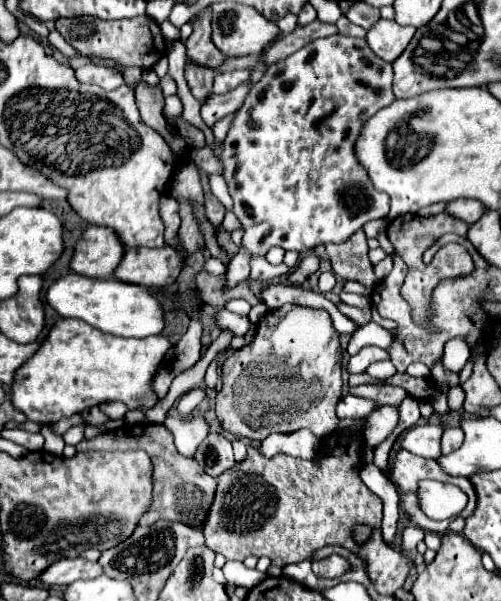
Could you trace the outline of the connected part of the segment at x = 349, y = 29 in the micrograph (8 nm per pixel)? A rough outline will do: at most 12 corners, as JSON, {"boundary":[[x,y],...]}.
{"boundary":[[347,17],[337,21],[343,35],[365,37],[365,29],[349,23]]}

